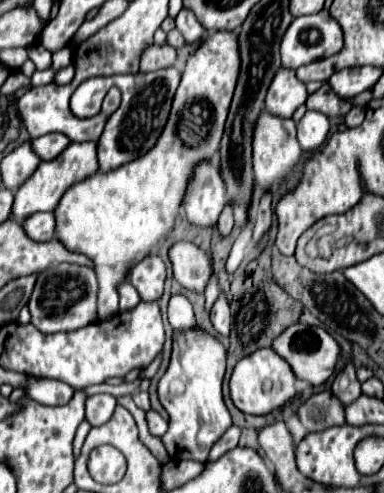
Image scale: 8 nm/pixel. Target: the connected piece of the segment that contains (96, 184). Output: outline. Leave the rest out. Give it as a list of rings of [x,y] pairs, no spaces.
[[[219,30],[207,36],[199,48],[189,56],[181,84],[177,88],[173,108],[167,120],[167,126],[157,140],[155,148],[145,156],[123,164],[111,172],[95,172],[83,182],[73,184],[55,206],[55,238],[63,242],[63,246],[71,252],[79,252],[89,256],[95,262],[95,272],[99,280],[99,320],[107,320],[119,312],[119,292],[117,284],[121,284],[127,276],[127,268],[135,262],[135,258],[147,256],[151,246],[157,244],[163,236],[167,236],[179,216],[181,198],[185,196],[187,180],[191,178],[193,164],[199,160],[211,158],[221,142],[223,126],[227,120],[227,110],[233,98],[233,90],[239,78],[239,42],[237,32]]]

